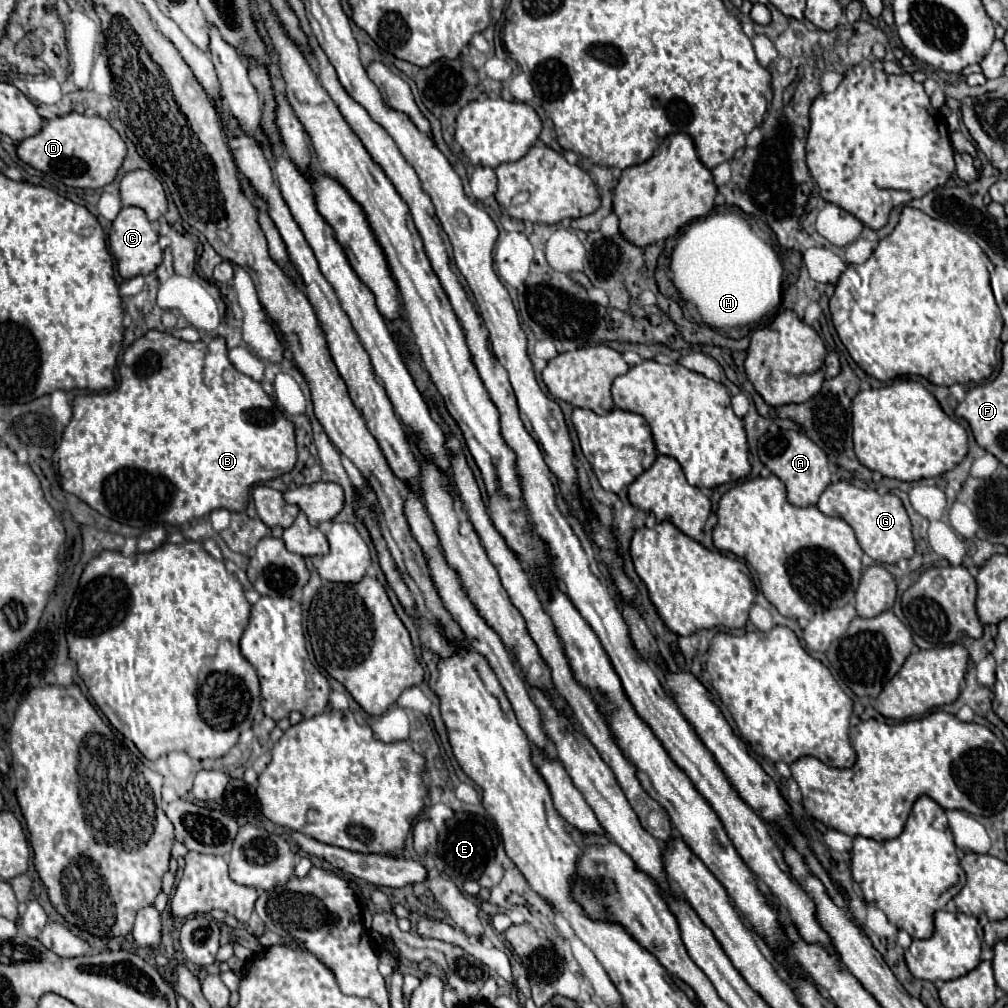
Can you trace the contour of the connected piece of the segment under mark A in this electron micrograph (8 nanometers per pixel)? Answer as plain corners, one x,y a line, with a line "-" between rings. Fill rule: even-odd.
786,430
778,434
766,432
758,438
758,456
764,466
770,468
774,476
778,476
788,490
788,502
794,506
814,506
820,494
830,484
830,468
828,458
810,438
796,430

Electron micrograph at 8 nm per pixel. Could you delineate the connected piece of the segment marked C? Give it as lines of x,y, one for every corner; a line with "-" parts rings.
128,206
122,208
112,222
112,232
110,232
110,248
118,264
118,274
128,280
134,276
146,276
154,272
160,262
162,262
162,250
158,246
158,234
154,232
150,220
146,218
146,212
138,206

